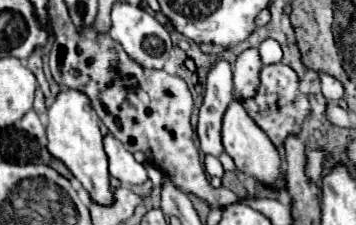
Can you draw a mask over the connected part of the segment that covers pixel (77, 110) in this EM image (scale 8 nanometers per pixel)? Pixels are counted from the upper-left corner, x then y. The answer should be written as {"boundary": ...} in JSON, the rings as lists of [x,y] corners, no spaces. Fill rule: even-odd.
{"boundary":[[[64,89],[56,95],[48,109],[48,151],[60,159],[72,175],[82,183],[84,191],[100,205],[110,205],[114,201],[112,189],[108,185],[108,157],[102,147],[102,131],[98,125],[98,115],[90,99],[76,89]]]}

